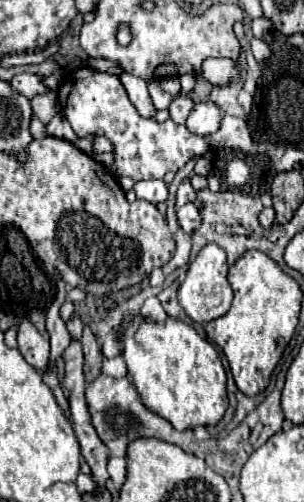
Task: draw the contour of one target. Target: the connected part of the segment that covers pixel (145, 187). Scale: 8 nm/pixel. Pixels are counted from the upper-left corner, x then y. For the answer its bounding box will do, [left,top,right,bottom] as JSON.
[133,179,167,205]

